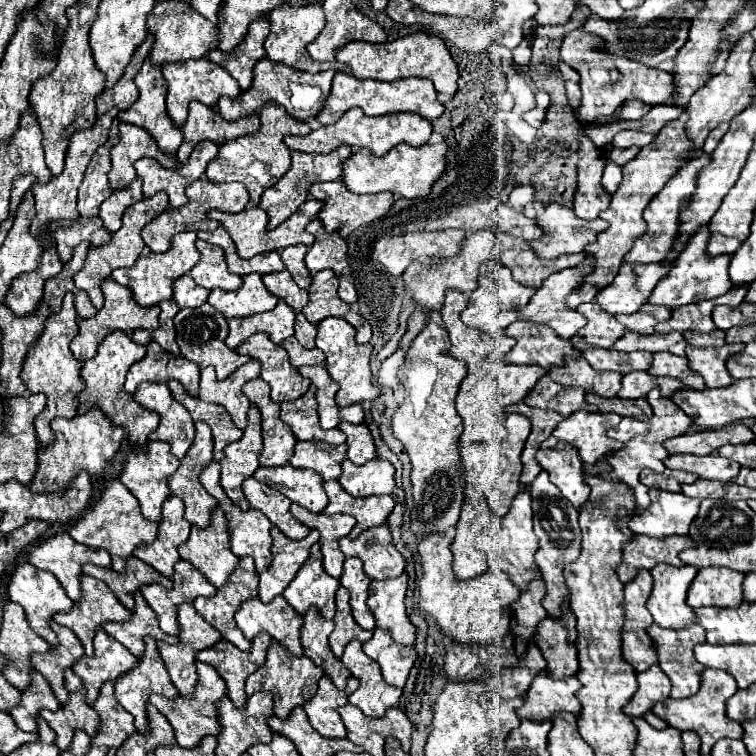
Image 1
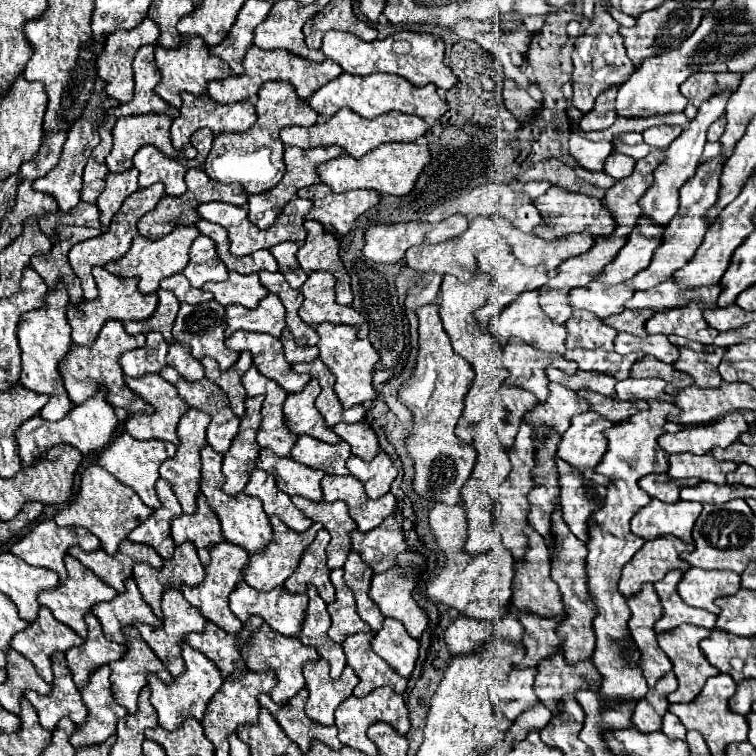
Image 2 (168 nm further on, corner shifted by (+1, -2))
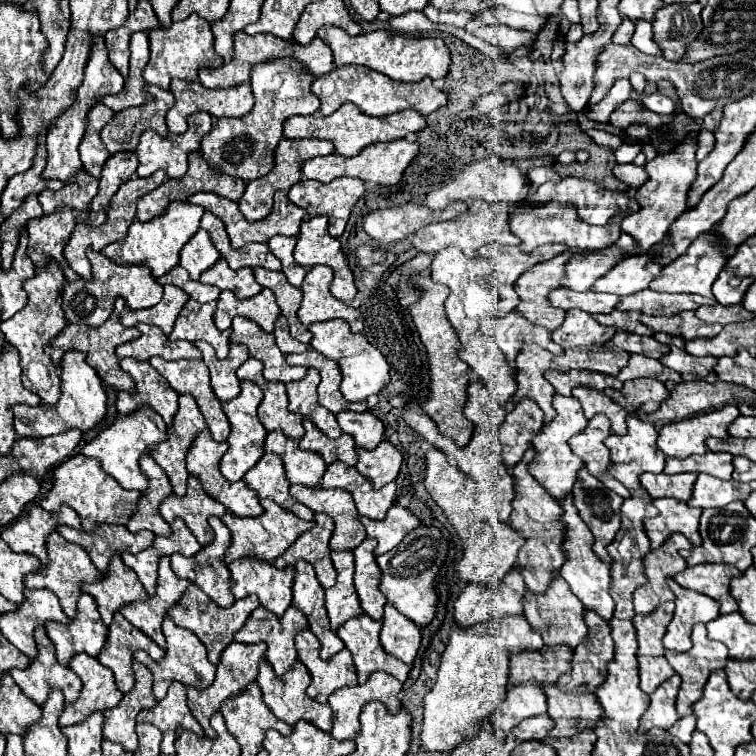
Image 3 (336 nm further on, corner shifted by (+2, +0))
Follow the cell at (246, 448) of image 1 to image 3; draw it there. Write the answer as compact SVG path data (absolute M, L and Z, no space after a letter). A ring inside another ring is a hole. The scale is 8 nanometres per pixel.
M247 380L241 382L241 394L229 402L221 402L223 412L227 414L227 420L231 424L231 432L229 432L229 450L225 452L223 460L221 460L221 474L229 480L229 482L239 482L263 456L263 446L265 446L265 436L267 430L263 428L263 424L257 418L257 406L263 400L263 392L257 384L251 384Z

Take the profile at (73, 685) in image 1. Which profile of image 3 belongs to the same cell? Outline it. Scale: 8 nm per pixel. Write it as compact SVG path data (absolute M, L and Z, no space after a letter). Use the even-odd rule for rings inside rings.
M37 626L33 636L35 636L39 654L37 654L37 658L31 660L29 668L9 672L15 680L15 684L37 704L43 704L47 700L47 694L53 686L63 690L67 702L75 702L79 698L81 680L77 678L77 674L71 668L61 666L57 662L55 646L47 638L43 626Z

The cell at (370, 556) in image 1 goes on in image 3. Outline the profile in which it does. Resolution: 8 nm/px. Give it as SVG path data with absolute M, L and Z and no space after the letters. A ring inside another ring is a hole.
M393 504L389 508L385 520L371 520L365 516L361 516L359 520L365 526L367 536L377 540L375 554L385 554L387 550L395 548L405 538L407 532L411 532L413 528L417 528L421 524L419 518L411 510L407 510L399 504Z

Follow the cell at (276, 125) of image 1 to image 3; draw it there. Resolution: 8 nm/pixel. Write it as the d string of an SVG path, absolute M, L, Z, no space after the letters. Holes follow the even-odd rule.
M275 58L255 64L251 70L251 88L255 94L255 106L251 112L241 118L217 118L211 132L201 142L201 154L213 168L217 166L223 174L241 178L243 182L269 174L275 164L273 150L283 138L283 122L289 116L307 116L319 110L319 100L303 88L303 80L289 58Z

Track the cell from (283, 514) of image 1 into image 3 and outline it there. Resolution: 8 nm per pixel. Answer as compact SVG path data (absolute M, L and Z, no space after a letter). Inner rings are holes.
M263 454L261 460L243 476L249 488L257 490L259 498L271 498L285 510L293 512L303 520L313 520L315 512L305 504L297 502L289 494L289 480L285 476L285 466L281 466L281 458L277 454Z

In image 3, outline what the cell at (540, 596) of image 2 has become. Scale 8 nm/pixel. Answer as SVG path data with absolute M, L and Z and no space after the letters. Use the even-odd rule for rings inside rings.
M561 576L551 582L547 594L539 596L539 594L527 592L527 596L523 600L523 608L525 608L527 622L531 622L531 626L535 626L539 630L547 648L563 644L563 646L569 646L575 650L579 644L583 644L587 640L587 624L583 620L583 604L569 590L569 584Z

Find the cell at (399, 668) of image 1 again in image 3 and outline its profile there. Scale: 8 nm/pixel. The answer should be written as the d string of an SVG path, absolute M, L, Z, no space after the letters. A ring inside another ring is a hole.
M387 604L381 628L381 644L387 654L411 666L421 646L421 630L417 624L413 624L413 620L405 618L395 606Z

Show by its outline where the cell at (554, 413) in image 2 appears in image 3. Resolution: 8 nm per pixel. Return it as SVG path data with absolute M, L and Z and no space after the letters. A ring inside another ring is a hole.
M555 394L553 406L557 410L557 418L551 424L545 424L543 430L535 436L533 440L533 448L535 448L535 456L533 456L533 464L529 464L529 472L549 490L549 494L553 494L555 502L561 504L565 500L565 496L573 490L573 484L577 482L577 470L585 468L585 462L581 462L569 448L569 438L579 434L581 430L585 430L587 426L587 418L583 416L581 404L577 402L577 398L573 396L561 396Z

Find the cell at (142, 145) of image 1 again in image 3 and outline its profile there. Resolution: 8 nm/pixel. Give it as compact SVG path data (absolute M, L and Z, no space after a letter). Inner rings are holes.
M147 84L147 92L153 96L151 102L145 106L135 106L127 108L123 112L117 112L111 122L105 124L101 130L101 140L105 148L115 154L115 152L133 152L139 144L139 136L145 130L155 130L159 136L169 136L167 124L165 124L165 114L173 106L175 98L169 90L161 90L157 86Z

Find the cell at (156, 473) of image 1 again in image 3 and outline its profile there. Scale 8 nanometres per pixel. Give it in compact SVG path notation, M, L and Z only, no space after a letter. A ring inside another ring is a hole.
M141 406L141 408L133 410L131 414L117 414L115 422L105 426L93 440L89 440L81 448L81 452L85 456L97 458L101 462L103 470L107 474L111 474L123 488L145 492L149 482L139 468L139 458L141 458L141 454L149 452L151 446L165 440L165 436L167 436L165 432L167 432L167 424L163 422L163 418L151 406Z

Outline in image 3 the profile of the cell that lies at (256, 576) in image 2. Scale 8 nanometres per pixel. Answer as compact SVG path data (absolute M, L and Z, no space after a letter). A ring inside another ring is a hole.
M261 500L263 506L263 514L261 518L237 518L235 514L225 512L223 514L223 524L231 530L231 546L225 552L225 562L231 564L235 558L243 558L243 556L259 556L267 562L273 562L279 554L285 552L285 548L289 548L305 530L313 528L315 522L313 520L303 520L297 518L295 514L289 514L287 510L283 510L281 506L277 506L273 500Z

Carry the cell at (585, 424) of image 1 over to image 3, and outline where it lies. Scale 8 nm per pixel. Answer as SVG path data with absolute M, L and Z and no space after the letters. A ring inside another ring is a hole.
M597 414L589 420L587 428L569 440L571 450L587 464L587 470L603 478L609 466L613 466L609 458L609 450L605 446L605 438L611 434L611 422L605 414Z

